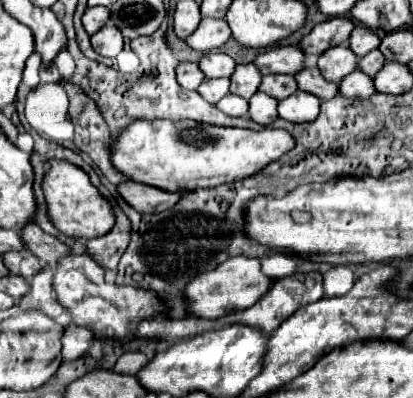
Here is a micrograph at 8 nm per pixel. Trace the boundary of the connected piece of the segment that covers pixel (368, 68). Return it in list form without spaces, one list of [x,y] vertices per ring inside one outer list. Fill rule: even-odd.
[[[374,49],[374,51],[370,51],[368,55],[364,55],[360,61],[358,61],[358,67],[366,73],[366,75],[376,75],[382,67],[384,67],[384,63],[386,63],[386,59],[384,59],[384,55],[378,51],[378,49]]]

